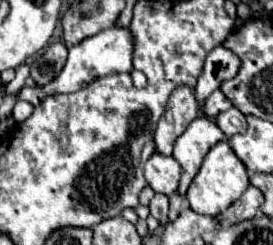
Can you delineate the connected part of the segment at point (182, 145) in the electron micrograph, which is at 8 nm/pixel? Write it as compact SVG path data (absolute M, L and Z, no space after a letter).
M207 117L193 119L187 125L187 129L177 137L173 157L181 165L181 181L179 181L179 189L177 189L177 193L181 197L185 197L185 193L187 193L193 177L197 175L197 171L201 167L201 161L207 155L207 151L215 143L219 143L223 137L225 135L217 127L217 123L207 119Z

